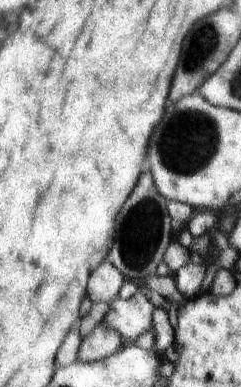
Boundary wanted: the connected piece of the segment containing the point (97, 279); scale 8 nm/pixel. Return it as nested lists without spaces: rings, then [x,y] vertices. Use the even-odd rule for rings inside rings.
[[[106,259],[92,271],[88,279],[88,298],[92,302],[113,302],[126,279]]]

